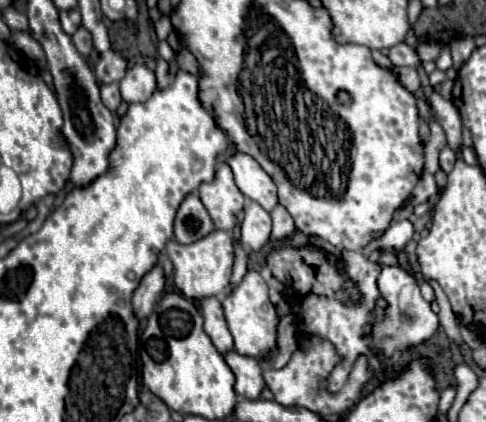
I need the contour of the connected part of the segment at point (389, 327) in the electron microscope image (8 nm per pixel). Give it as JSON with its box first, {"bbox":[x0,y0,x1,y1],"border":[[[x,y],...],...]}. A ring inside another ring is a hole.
{"bbox":[372,266,440,356],"border":[[[382,266],[378,288],[382,292],[382,298],[388,300],[388,308],[386,308],[386,318],[382,318],[382,322],[374,326],[372,336],[374,336],[374,346],[380,348],[386,356],[392,356],[394,352],[404,350],[408,346],[422,344],[424,340],[432,338],[438,332],[440,328],[438,314],[434,314],[430,304],[422,298],[418,284],[410,276],[408,270],[394,268],[394,266]]]}

